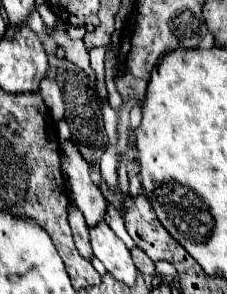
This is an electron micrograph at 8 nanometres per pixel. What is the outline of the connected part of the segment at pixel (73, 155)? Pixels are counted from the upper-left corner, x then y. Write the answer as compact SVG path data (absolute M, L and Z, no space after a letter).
M71 141L61 143L61 159L71 201L79 207L89 227L97 225L99 219L103 221L107 201L99 187L89 177L89 163L83 159L79 149Z

